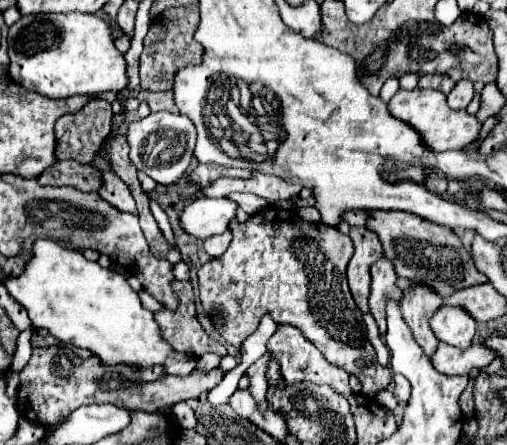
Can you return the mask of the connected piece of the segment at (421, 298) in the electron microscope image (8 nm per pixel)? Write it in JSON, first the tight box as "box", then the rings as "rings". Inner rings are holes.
{"box":[400,283,442,359],"rings":[[[412,283],[412,291],[404,293],[404,299],[400,303],[402,319],[410,327],[414,341],[418,341],[428,359],[434,355],[434,349],[440,343],[428,325],[428,319],[438,305],[442,305],[442,299],[432,289],[424,289],[416,283]]]}

